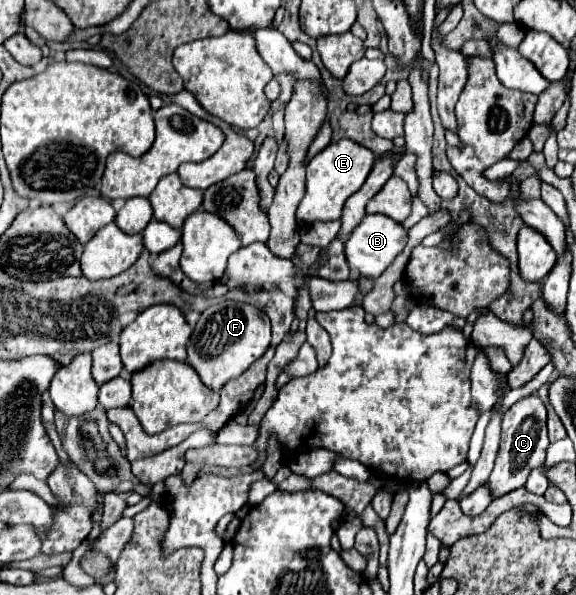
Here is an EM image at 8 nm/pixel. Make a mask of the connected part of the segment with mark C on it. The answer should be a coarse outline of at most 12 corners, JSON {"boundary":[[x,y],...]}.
{"boundary":[[520,399],[502,417],[488,487],[498,499],[544,465],[546,407]]}

